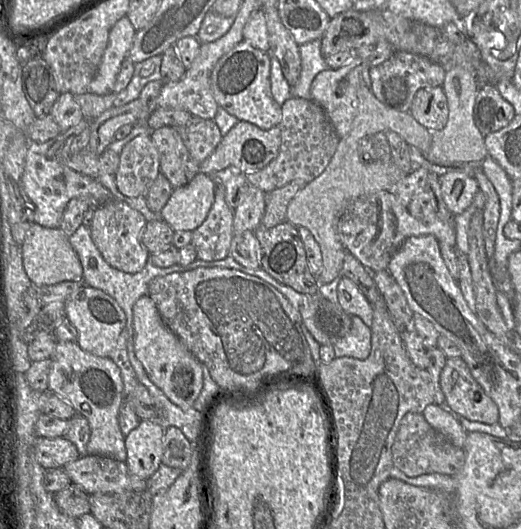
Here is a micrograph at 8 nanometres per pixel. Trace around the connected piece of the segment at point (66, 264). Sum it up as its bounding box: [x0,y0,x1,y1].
[21,223,82,286]

